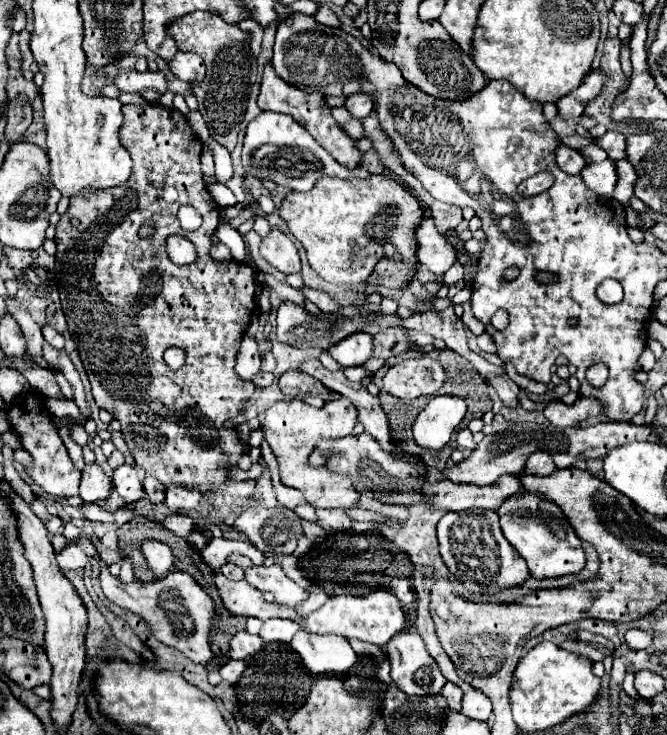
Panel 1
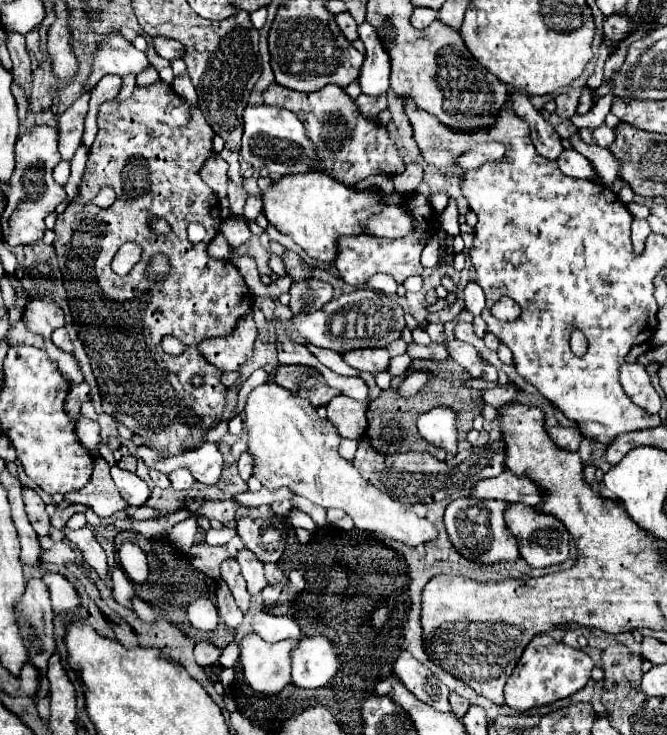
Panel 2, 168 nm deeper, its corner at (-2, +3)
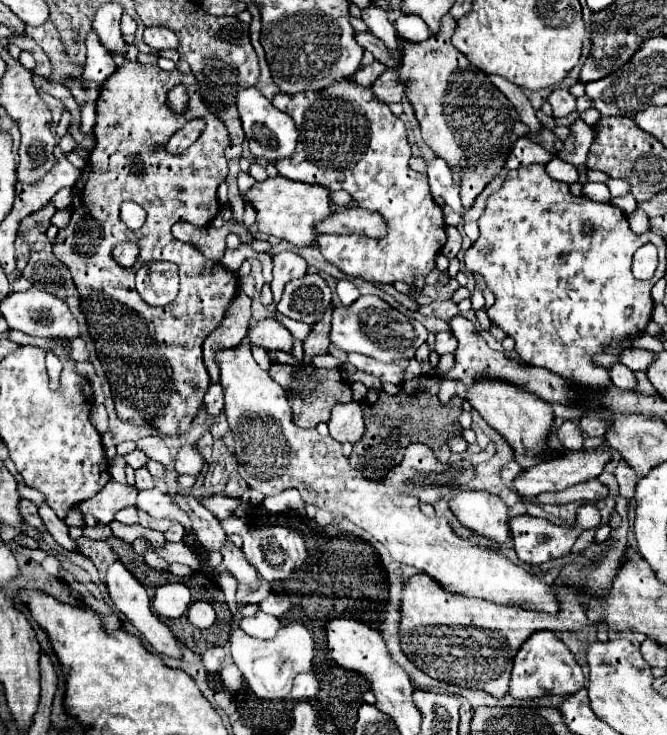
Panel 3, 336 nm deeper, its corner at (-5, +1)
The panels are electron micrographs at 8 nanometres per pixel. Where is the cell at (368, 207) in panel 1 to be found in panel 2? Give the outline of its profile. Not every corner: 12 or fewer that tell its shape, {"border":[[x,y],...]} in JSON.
{"border":[[324,172],[282,176],[264,214],[310,258],[384,208]]}

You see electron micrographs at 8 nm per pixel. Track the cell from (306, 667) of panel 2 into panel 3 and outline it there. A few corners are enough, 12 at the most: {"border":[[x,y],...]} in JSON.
{"border":[[315,668],[297,674],[291,700],[309,700],[319,692]]}

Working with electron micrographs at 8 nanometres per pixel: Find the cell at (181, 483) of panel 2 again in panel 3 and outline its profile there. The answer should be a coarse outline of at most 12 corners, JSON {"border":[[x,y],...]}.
{"border":[[185,446],[175,456],[175,470],[185,476],[201,472],[201,456]]}

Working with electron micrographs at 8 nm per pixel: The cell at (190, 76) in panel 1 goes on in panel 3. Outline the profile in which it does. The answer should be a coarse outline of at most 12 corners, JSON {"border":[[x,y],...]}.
{"border":[[145,28],[143,40],[157,52],[177,50],[175,32]]}

